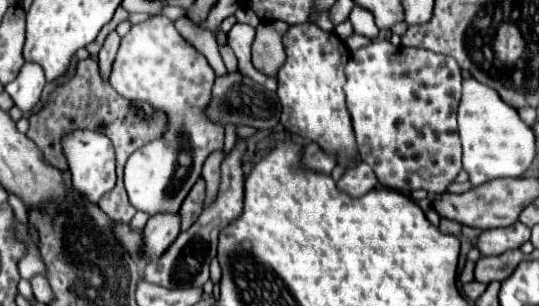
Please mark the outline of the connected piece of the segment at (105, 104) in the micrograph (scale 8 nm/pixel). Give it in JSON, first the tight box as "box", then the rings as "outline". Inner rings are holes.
{"box":[27,59,167,221],"outline":[[[93,59],[77,61],[75,75],[59,85],[49,99],[45,101],[43,109],[29,115],[29,131],[27,137],[37,143],[37,147],[43,151],[45,159],[59,169],[67,169],[65,155],[61,151],[61,137],[73,129],[91,129],[99,131],[103,135],[109,135],[113,141],[115,153],[117,153],[117,185],[111,189],[111,193],[103,195],[99,205],[101,209],[113,217],[115,221],[131,221],[131,217],[137,213],[137,209],[129,203],[125,187],[123,187],[123,167],[125,161],[133,151],[143,147],[145,143],[161,137],[161,131],[165,131],[167,119],[161,111],[147,107],[147,105],[133,105],[127,99],[123,99],[109,83],[103,83],[99,75],[99,65]]]}

